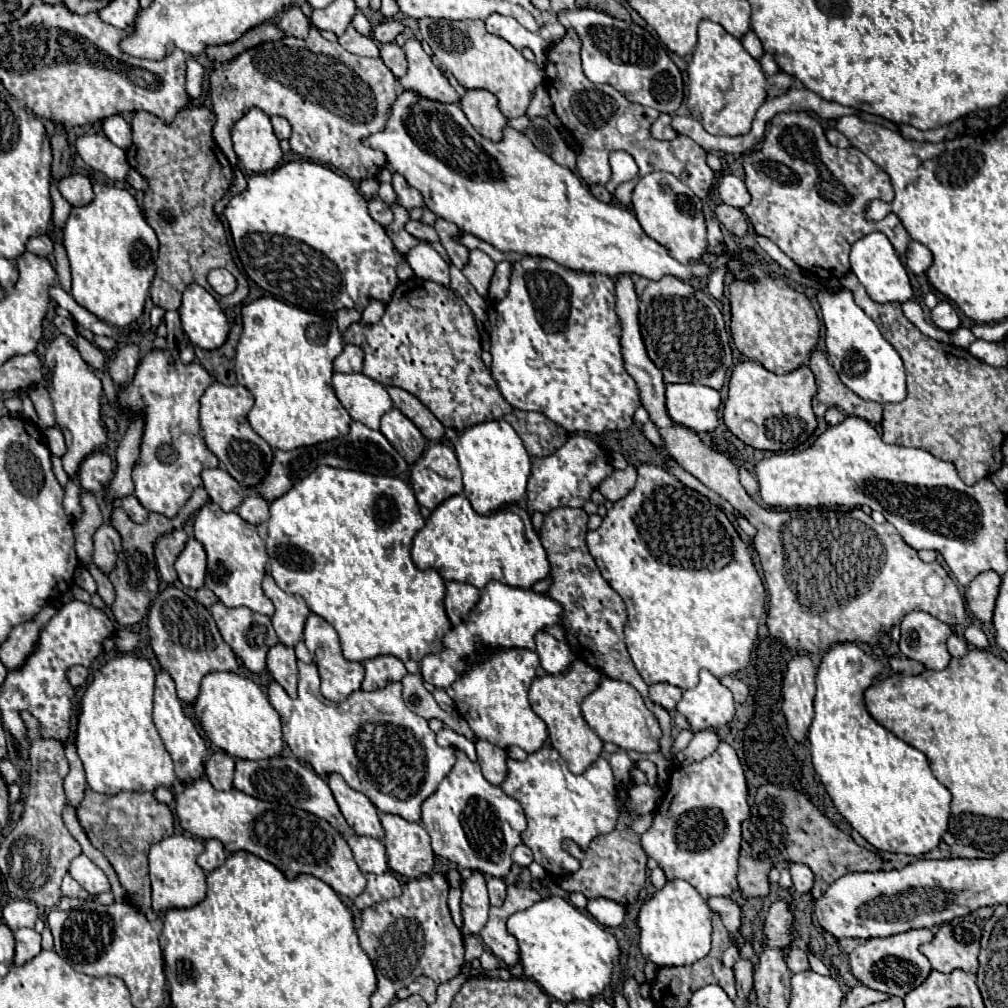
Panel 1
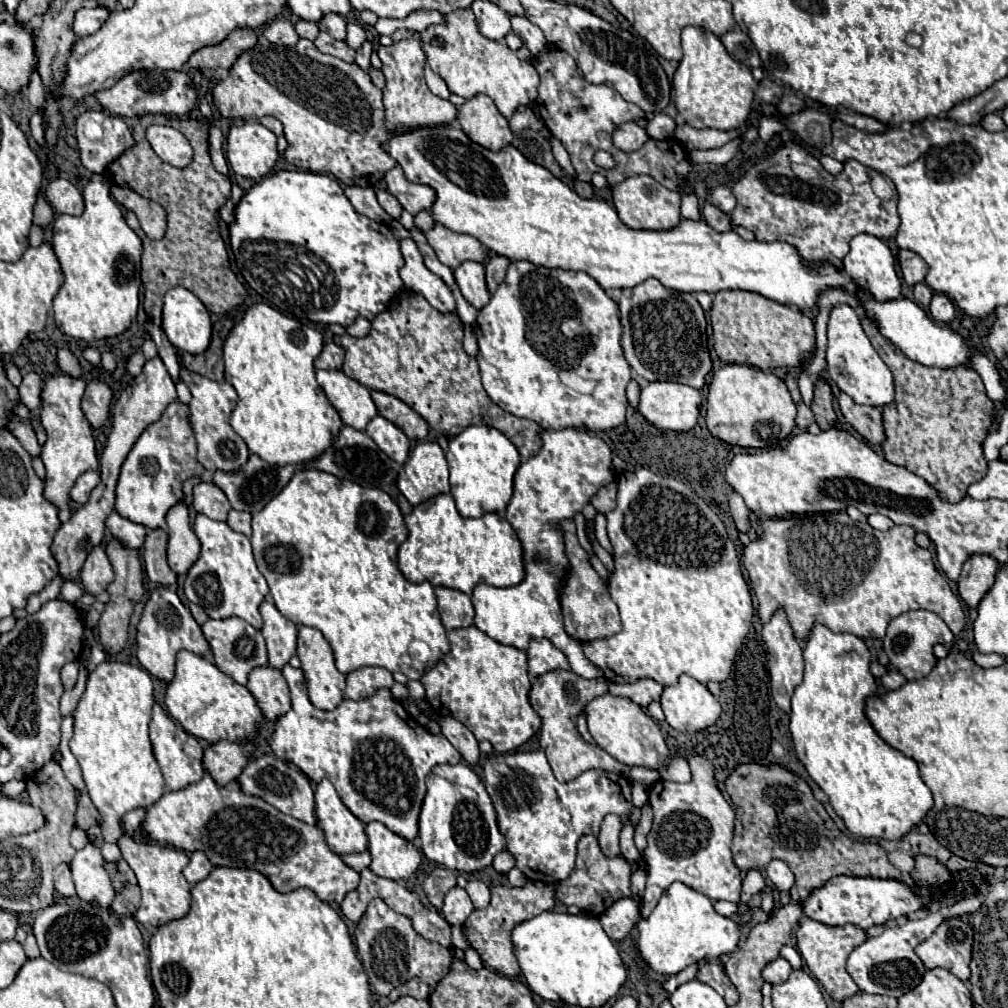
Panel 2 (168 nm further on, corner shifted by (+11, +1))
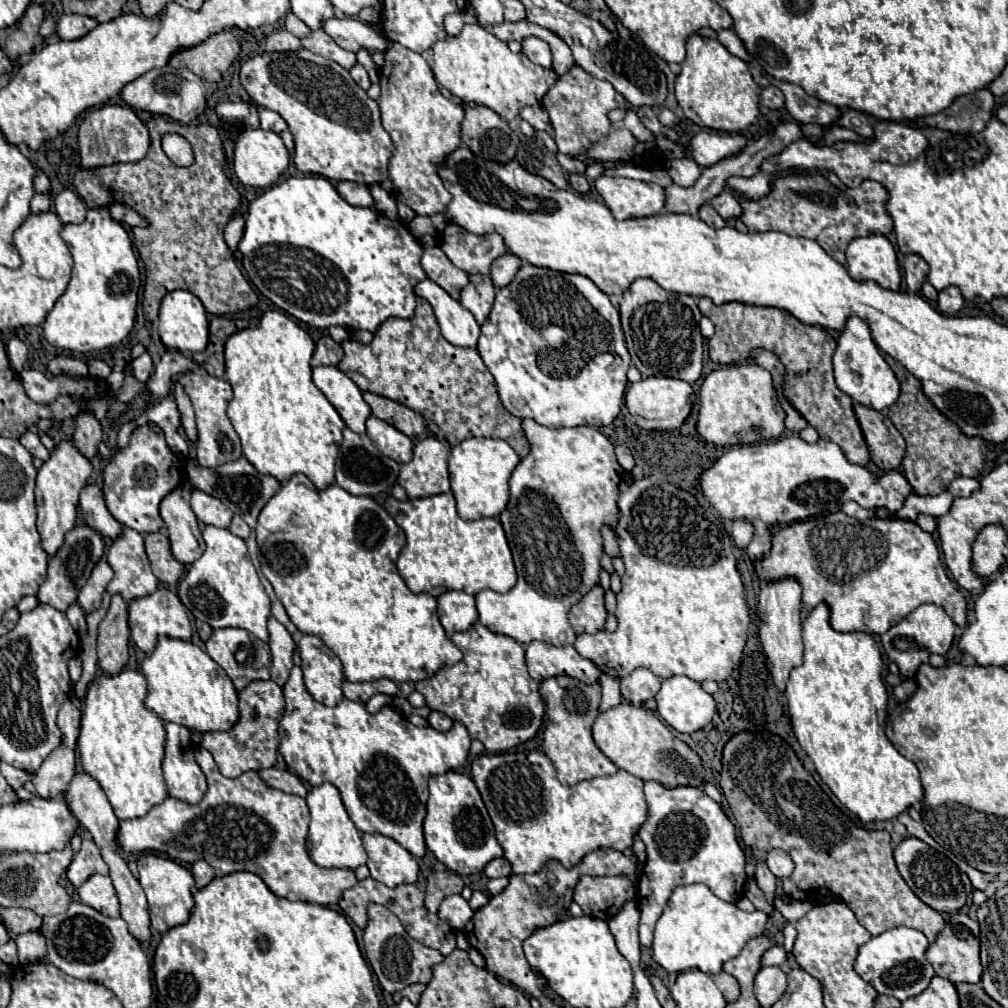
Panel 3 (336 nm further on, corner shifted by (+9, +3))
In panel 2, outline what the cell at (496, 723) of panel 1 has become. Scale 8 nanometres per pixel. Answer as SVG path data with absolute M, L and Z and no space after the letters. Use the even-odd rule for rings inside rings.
M475 625L451 631L449 641L451 641L451 651L443 659L439 659L439 663L421 677L431 709L437 715L449 715L457 719L459 723L463 723L475 735L477 741L483 741L483 739L491 741L493 749L499 753L509 753L517 749L519 745L523 745L525 741L529 741L539 731L541 719L537 711L529 705L529 697L527 697L531 683L527 677L525 651L497 643L495 639L479 631Z

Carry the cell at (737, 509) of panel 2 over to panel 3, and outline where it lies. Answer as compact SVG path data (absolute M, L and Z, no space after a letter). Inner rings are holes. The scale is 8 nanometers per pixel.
M735 519L733 521L733 541L739 547L747 547L749 541L753 539L755 527L751 527L751 523L747 523L747 519Z

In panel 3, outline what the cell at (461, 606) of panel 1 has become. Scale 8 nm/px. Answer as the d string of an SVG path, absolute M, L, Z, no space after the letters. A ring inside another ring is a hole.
M445 591L437 599L437 609L447 637L457 631L467 631L477 621L475 597L465 591Z

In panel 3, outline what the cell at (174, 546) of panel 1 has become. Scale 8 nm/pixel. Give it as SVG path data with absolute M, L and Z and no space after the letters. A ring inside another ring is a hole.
M157 531L157 533L145 533L143 539L145 539L145 549L147 549L147 557L149 557L153 575L161 583L167 583L171 589L175 589L185 567L173 559L167 535Z

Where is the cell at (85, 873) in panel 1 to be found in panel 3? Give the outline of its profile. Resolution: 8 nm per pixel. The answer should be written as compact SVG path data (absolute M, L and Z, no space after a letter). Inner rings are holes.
M99 873L91 875L79 887L79 897L83 903L87 903L89 907L95 907L103 915L119 917L119 901L109 875L99 875Z

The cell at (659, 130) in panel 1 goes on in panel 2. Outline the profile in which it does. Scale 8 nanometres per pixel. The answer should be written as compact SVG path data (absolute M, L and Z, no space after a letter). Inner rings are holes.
M629 121L629 123L623 123L623 125L617 125L617 129L613 131L613 145L625 153L631 153L631 151L637 151L645 145L647 141L647 133L643 127L639 127L637 123Z

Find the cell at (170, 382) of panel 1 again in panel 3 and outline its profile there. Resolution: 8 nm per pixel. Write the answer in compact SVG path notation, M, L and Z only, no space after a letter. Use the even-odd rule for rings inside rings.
M149 425L137 427L131 437L127 449L119 451L103 473L103 493L107 501L107 509L111 515L125 527L131 527L139 533L161 531L165 527L159 505L165 495L177 489L185 481L185 461L171 451L163 433L155 433Z

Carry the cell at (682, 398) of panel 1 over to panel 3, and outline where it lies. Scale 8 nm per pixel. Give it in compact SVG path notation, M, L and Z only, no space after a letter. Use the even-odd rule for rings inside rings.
M647 377L639 383L633 383L625 395L625 405L633 415L635 423L641 429L653 429L653 431L679 429L689 417L693 409L693 401L695 401L693 387L687 381L673 377Z

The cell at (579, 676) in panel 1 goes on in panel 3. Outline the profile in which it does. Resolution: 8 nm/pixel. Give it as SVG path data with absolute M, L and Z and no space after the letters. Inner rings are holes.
M551 677L541 681L541 699L547 705L547 727L543 731L545 755L553 761L557 769L557 779L563 785L575 785L583 779L593 779L601 775L615 775L619 767L607 759L591 737L591 725L597 717L601 701L601 683L579 683L571 677Z

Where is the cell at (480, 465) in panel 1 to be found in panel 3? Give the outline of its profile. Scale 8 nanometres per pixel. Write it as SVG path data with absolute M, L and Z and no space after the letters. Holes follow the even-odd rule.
M473 437L465 439L451 449L448 470L451 473L451 489L457 499L457 513L461 519L497 517L509 501L509 477L519 463L515 449L503 439Z

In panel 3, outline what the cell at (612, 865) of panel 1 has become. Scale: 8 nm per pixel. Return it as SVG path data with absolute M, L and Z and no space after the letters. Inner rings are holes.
M581 875L573 893L573 901L579 903L583 915L609 921L619 913L625 901L635 899L637 887L627 875L591 877Z

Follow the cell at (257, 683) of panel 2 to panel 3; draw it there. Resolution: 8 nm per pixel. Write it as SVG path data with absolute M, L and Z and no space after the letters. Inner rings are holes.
M255 681L239 691L239 723L233 725L231 733L203 733L201 747L207 749L219 771L225 777L239 777L245 771L259 771L273 767L277 763L277 745L279 745L279 719L283 717L283 691L275 681Z

